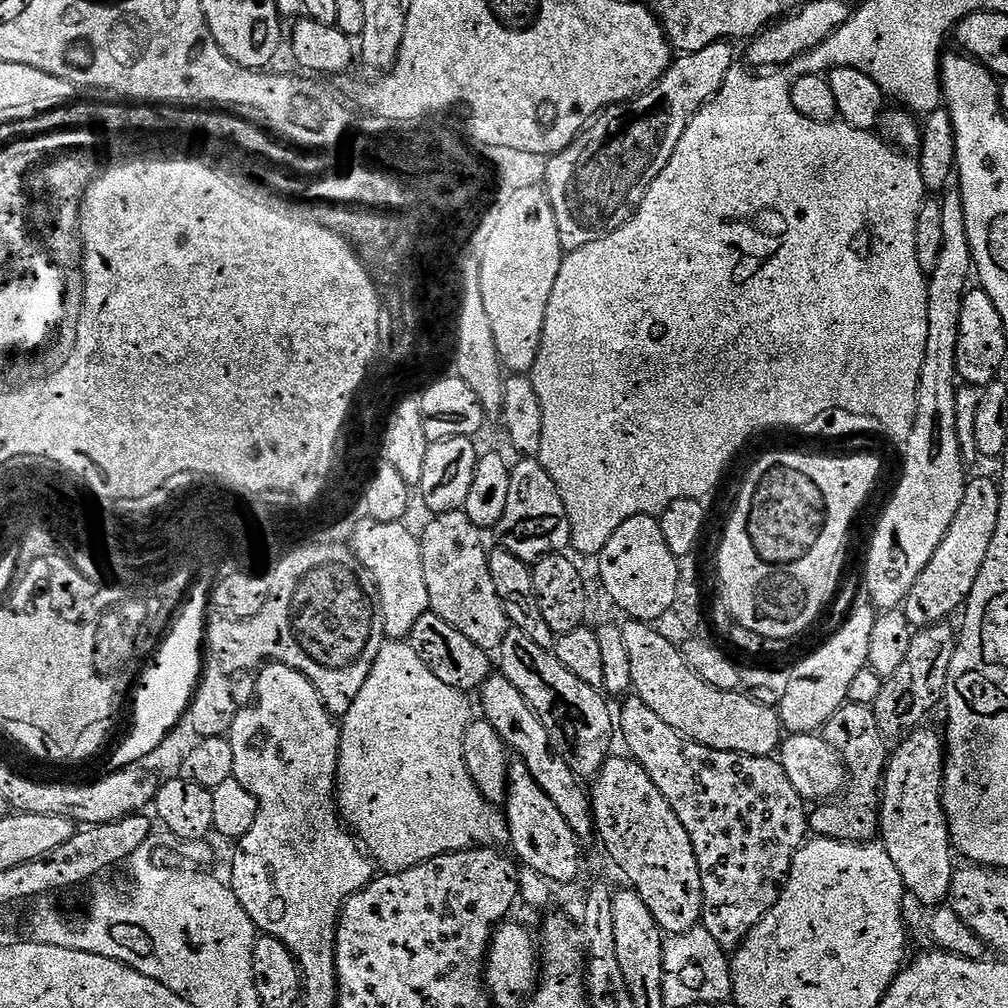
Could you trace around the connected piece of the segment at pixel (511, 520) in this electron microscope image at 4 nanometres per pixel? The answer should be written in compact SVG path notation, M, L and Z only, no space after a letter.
M520 458L516 465L511 465L508 477L508 494L502 505L504 513L500 516L500 540L499 543L505 548L511 548L516 555L529 562L535 562L548 553L559 553L570 540L570 522L566 514L566 506L560 497L558 486L546 474L539 459Z

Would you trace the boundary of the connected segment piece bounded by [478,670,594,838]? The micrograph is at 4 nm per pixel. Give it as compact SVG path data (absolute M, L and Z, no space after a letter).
M496 670L488 676L483 685L478 689L480 695L480 708L483 719L488 720L498 734L507 744L507 747L517 752L522 764L528 768L530 774L537 780L538 786L549 795L558 806L558 810L564 814L569 827L576 833L577 837L593 835L594 823L592 817L592 802L586 788L580 785L578 777L572 773L568 760L552 745L554 736L548 727L540 721L540 716L526 698L514 686L509 676L503 671Z

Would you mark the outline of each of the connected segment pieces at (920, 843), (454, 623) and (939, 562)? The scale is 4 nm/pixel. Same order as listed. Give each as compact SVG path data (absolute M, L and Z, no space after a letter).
M919 728L909 731L886 761L878 836L888 856L894 858L905 889L936 906L947 901L952 891L954 845L942 799L942 736L928 728Z
M441 511L432 516L433 520L425 526L420 536L422 546L422 574L428 591L428 607L436 612L452 627L487 650L499 649L504 635L508 632L510 621L504 603L498 598L498 590L494 588L494 578L490 576L488 565L489 549L484 548L484 540L476 529L477 521L467 511Z
M971 484L963 489L964 497L942 542L902 605L904 617L913 627L948 616L959 604L961 607L970 590L976 586L976 578L984 567L984 558L992 547L992 534L1000 518L1000 497L993 485L991 488L988 484Z

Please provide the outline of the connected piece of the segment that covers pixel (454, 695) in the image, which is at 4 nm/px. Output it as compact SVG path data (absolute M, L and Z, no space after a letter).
M391 638L385 639L380 645L378 654L376 655L376 661L372 664L372 669L370 674L366 678L366 682L362 686L362 690L358 690L358 694L352 699L352 705L347 708L343 713L344 724L339 725L340 730L340 757L338 758L336 766L336 795L335 799L338 801L339 813L343 816L346 821L347 827L351 829L353 833L358 837L361 845L370 853L371 859L375 861L377 865L385 864L385 869L388 870L403 870L406 868L413 868L416 864L423 864L425 860L429 860L431 856L441 856L443 852L454 852L462 848L472 846L506 846L510 844L510 832L509 826L507 824L505 811L496 802L492 801L488 796L483 794L478 785L474 782L474 778L470 773L468 773L468 767L466 766L466 758L464 757L464 730L468 727L470 721L473 719L474 713L472 713L472 708L469 698L463 691L456 689L454 686L447 685L438 678L437 674L434 674L431 670L431 666L427 664L422 658L415 653L413 648L408 642L405 642L400 638L392 638L396 640L391 640Z

